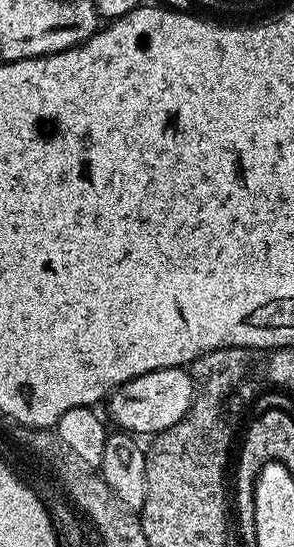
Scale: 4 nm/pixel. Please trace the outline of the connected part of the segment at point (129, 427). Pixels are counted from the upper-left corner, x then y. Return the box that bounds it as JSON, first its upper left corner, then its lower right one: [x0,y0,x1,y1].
[105,367,197,437]

